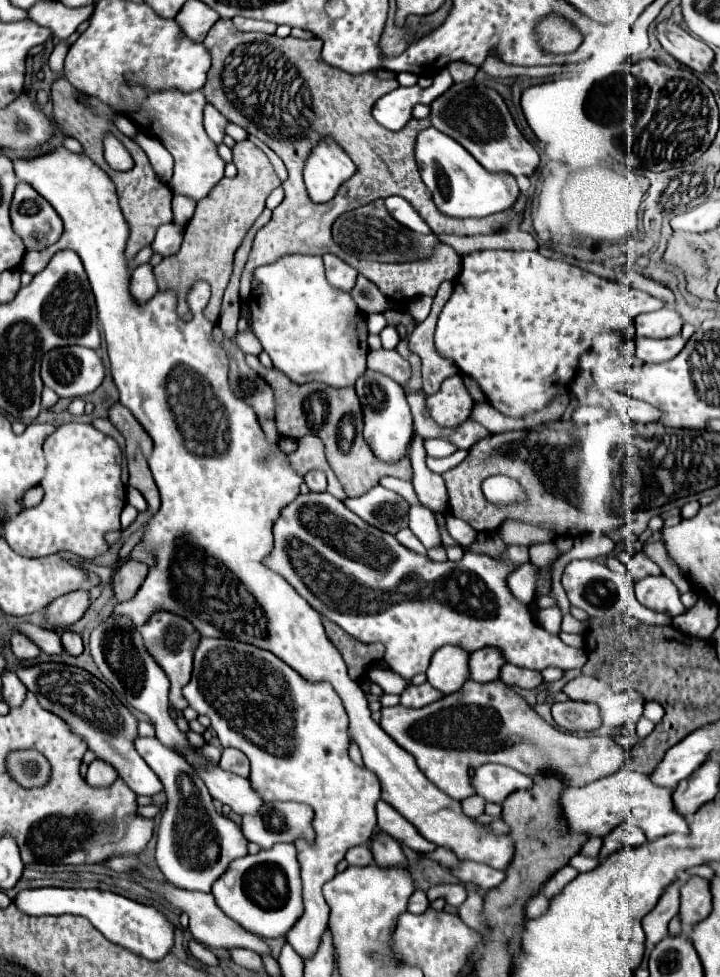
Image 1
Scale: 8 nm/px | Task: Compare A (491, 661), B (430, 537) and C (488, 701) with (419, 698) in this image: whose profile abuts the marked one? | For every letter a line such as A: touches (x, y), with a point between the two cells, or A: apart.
A: apart
B: apart
C: touches (420, 706)

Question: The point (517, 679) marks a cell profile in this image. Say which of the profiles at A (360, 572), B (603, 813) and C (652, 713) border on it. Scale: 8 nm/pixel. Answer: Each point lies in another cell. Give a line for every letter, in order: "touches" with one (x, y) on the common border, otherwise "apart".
A: touches (523, 667)
B: apart
C: apart

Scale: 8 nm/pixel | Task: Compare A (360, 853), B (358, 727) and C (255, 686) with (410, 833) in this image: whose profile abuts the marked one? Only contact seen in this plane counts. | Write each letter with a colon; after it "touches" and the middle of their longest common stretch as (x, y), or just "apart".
A: apart
B: touches (409, 822)
C: touches (374, 811)

